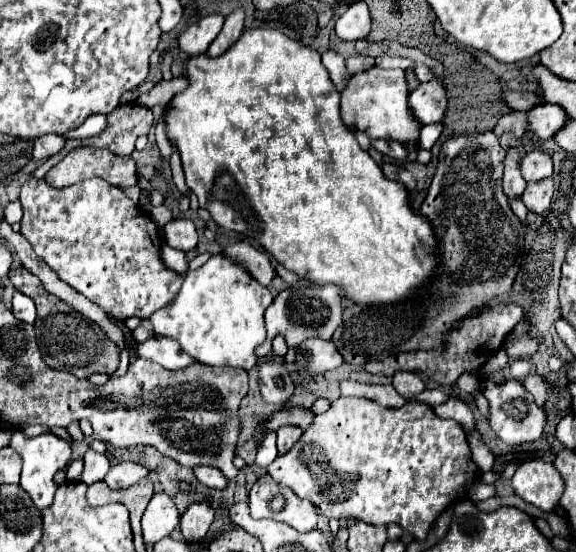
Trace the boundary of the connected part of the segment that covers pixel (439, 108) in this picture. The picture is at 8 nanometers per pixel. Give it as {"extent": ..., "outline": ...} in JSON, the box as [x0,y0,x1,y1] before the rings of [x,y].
{"extent":[409,79,447,125],"outline":[[[431,79],[421,83],[411,95],[409,95],[409,107],[419,119],[421,125],[437,123],[443,119],[447,109],[447,93],[441,81]]]}

